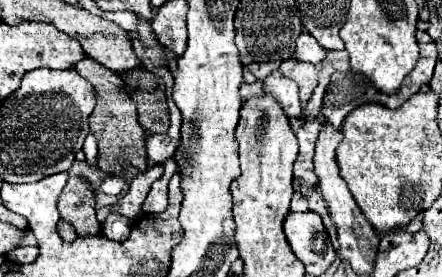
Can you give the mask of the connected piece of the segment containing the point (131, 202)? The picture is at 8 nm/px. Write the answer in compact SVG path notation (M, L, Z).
M158 164L158 166L150 168L148 172L142 172L142 174L134 176L132 182L130 182L128 192L126 192L116 204L104 206L104 208L97 212L97 218L100 220L100 223L104 222L110 212L116 212L116 214L121 214L122 216L126 216L126 218L136 218L136 216L140 216L140 214L142 214L140 206L142 206L148 190L150 190L150 186L152 186L152 182L158 180L162 174L164 174L164 168Z

